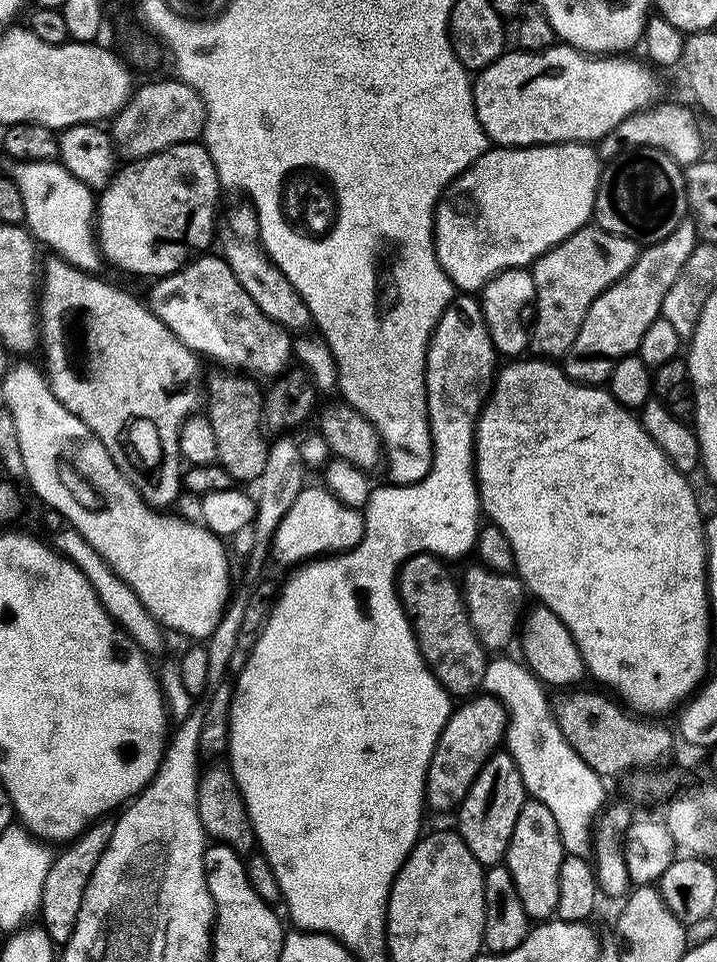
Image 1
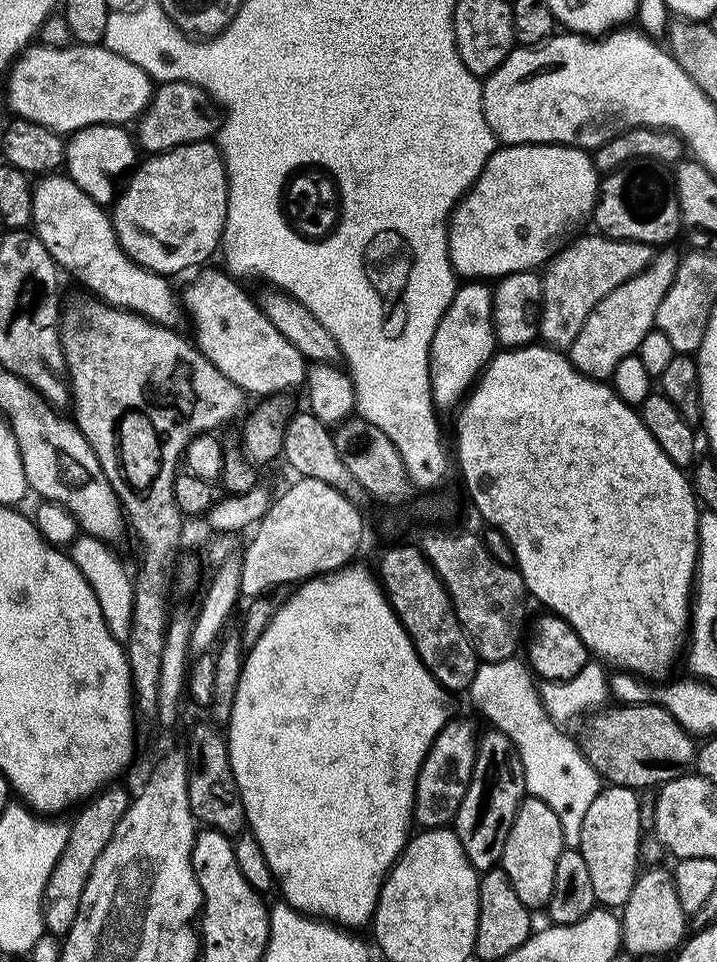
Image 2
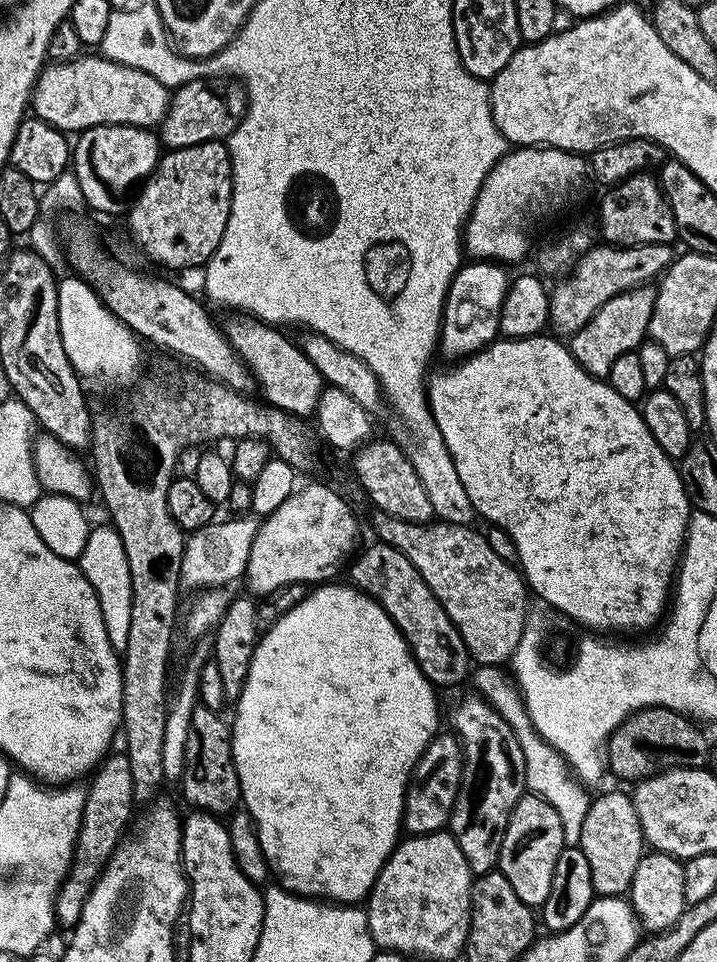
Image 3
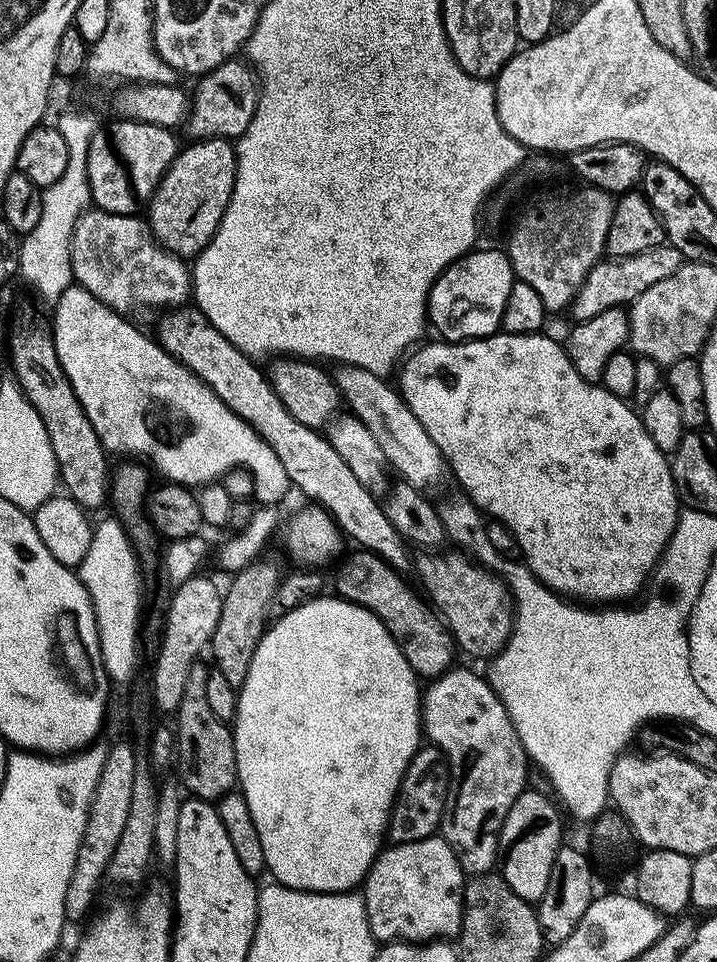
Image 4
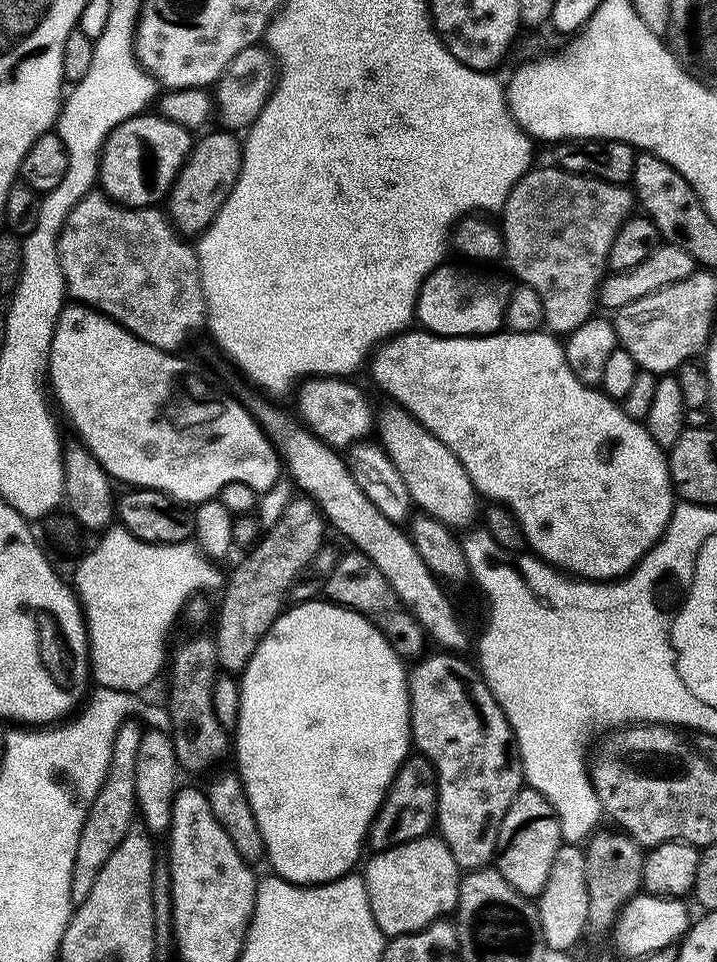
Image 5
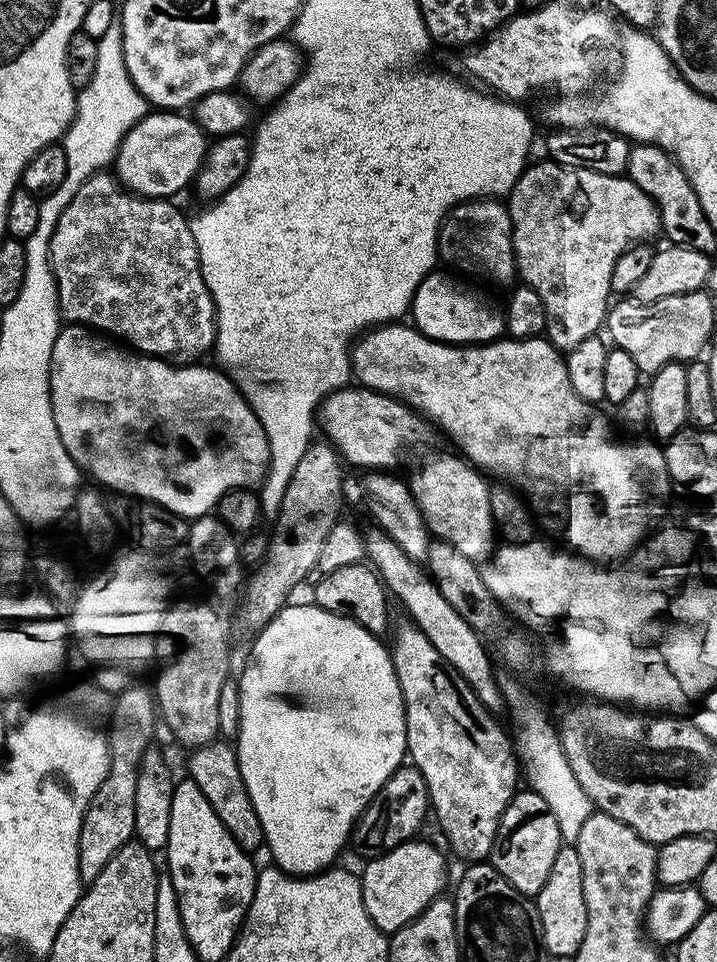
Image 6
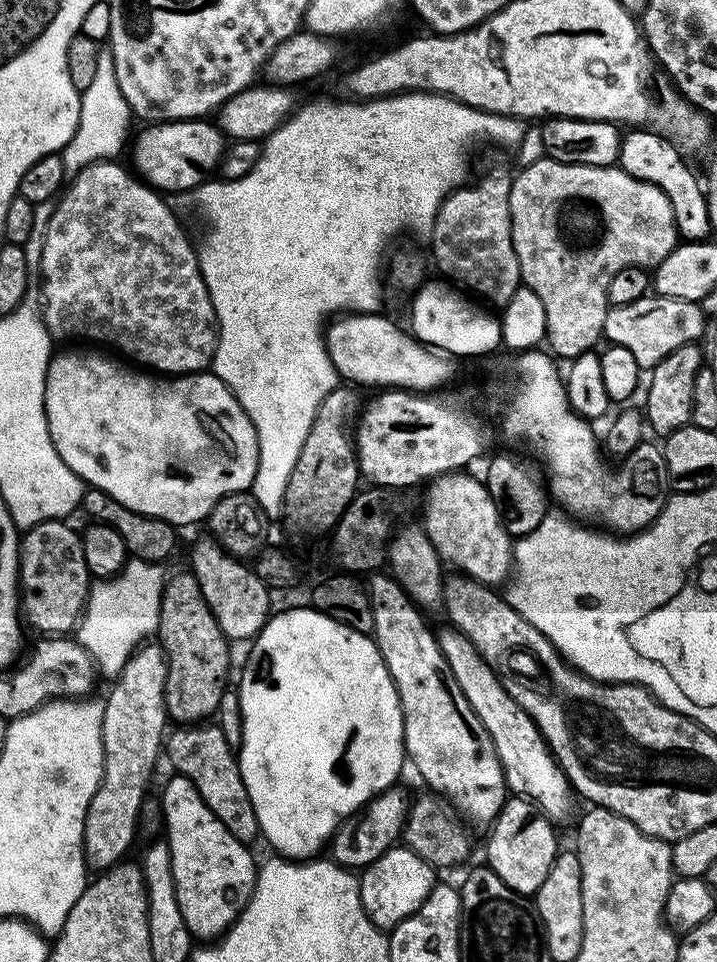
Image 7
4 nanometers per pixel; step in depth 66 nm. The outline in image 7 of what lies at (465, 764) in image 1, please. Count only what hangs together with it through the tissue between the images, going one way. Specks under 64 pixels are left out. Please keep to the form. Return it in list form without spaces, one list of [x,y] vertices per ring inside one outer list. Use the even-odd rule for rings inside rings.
[[[400,786],[385,788],[336,829],[330,841],[331,859],[349,870],[367,868],[378,858],[382,858],[382,854],[391,850],[401,839],[404,823],[408,821],[409,807],[410,796],[407,796]]]

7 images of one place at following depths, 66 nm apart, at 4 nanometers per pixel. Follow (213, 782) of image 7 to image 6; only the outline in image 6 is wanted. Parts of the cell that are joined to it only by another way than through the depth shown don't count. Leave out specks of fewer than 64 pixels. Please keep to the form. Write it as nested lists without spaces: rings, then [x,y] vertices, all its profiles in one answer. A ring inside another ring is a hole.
[[[213,742],[193,747],[191,752],[187,779],[193,780],[198,790],[206,794],[206,802],[210,802],[214,814],[218,814],[222,826],[230,830],[230,838],[238,842],[241,850],[249,854],[255,853],[255,848],[264,844],[264,831],[262,822],[258,822],[258,810],[254,810],[254,802],[250,802],[250,790],[246,790],[246,782],[242,782],[240,759],[236,757],[235,747],[228,742]]]

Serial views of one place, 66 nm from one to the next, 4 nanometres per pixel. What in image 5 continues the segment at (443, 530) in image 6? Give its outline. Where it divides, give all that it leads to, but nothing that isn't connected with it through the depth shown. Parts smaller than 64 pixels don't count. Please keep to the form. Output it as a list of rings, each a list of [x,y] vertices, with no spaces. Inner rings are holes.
[[[388,402],[385,405],[381,412],[379,409],[374,420],[378,436],[380,432],[378,443],[390,462],[398,466],[398,474],[402,474],[402,482],[406,482],[406,490],[413,505],[423,515],[433,516],[453,530],[467,529],[475,516],[477,519],[478,497],[466,470],[462,470],[462,462],[458,462],[458,458],[454,458],[454,454],[450,454],[450,450],[442,442],[438,442],[434,434],[430,434],[399,404]]]

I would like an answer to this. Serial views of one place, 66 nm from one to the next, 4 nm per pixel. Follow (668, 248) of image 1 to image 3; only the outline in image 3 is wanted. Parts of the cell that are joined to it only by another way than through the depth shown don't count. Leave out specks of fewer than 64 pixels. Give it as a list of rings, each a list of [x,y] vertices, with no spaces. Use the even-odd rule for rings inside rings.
[[[641,286],[610,298],[610,302],[598,309],[594,318],[590,318],[590,322],[586,322],[586,326],[582,326],[582,330],[578,330],[570,338],[573,358],[590,375],[597,378],[607,377],[610,366],[614,366],[614,358],[627,352],[636,352],[646,340],[655,297],[655,287]]]

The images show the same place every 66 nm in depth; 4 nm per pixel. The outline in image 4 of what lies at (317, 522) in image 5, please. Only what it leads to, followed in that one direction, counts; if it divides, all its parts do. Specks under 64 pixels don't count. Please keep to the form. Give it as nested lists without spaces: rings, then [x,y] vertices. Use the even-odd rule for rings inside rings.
[[[265,558],[246,565],[235,573],[232,580],[223,589],[224,601],[210,643],[210,653],[216,661],[214,667],[222,670],[222,675],[230,681],[230,686],[240,689],[246,682],[246,674],[250,674],[250,662],[254,662],[254,650],[258,650],[258,642],[264,637],[268,620],[268,607],[273,607],[276,599],[276,588],[280,585],[282,572],[279,572]]]

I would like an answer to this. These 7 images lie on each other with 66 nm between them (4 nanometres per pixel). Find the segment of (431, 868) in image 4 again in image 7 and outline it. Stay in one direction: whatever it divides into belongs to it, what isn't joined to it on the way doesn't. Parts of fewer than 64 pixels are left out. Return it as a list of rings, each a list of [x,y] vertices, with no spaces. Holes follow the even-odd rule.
[[[394,846],[359,873],[360,901],[374,926],[381,930],[398,927],[423,906],[438,883],[437,869],[427,864],[407,846]]]

